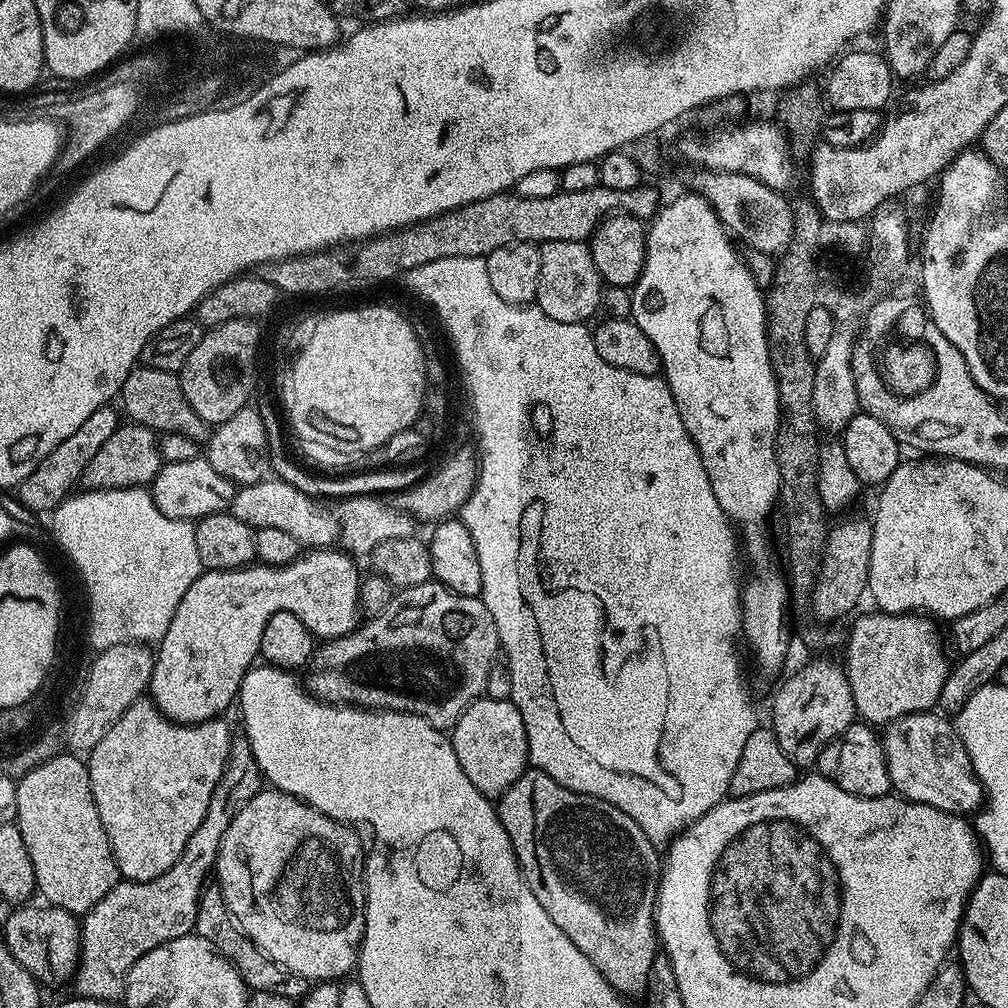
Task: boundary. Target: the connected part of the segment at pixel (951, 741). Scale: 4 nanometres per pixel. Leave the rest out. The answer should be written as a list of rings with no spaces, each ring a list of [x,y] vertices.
[[[932,710],[910,713],[883,729],[882,743],[890,782],[903,799],[914,804],[925,804],[939,812],[975,813],[985,801],[984,787],[972,769],[964,737],[957,734],[951,719],[935,714]]]

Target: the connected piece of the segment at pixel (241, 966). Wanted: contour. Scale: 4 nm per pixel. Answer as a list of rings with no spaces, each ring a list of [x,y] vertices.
[[[215,882],[204,885],[204,893],[200,895],[200,901],[198,902],[194,932],[195,935],[205,939],[210,946],[236,968],[238,974],[251,991],[282,994],[286,998],[293,1000],[293,1002],[299,1001],[308,993],[310,982],[306,978],[286,971],[280,964],[275,964],[265,952],[258,950],[258,946],[254,946],[254,942],[250,942],[250,938],[245,932],[236,927],[232,915],[228,912],[228,907],[224,904],[220,886]]]

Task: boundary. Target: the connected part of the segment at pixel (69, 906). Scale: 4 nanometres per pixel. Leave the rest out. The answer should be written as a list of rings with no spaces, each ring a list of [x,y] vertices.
[[[65,754],[58,757],[50,758],[49,761],[42,762],[37,768],[30,769],[23,777],[16,780],[16,810],[14,813],[14,823],[16,828],[22,834],[22,842],[26,842],[26,850],[30,854],[30,862],[34,866],[34,874],[36,875],[36,892],[44,895],[49,905],[53,908],[61,908],[73,914],[87,914],[94,905],[102,902],[102,898],[106,898],[106,894],[110,894],[110,890],[121,879],[121,874],[116,868],[116,859],[112,853],[110,842],[106,838],[106,830],[102,826],[102,818],[98,814],[98,806],[94,806],[94,798],[90,790],[90,778],[88,777],[87,763],[79,755]]]

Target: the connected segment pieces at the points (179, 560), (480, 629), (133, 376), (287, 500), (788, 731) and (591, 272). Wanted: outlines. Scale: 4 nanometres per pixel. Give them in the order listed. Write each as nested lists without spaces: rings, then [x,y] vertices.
[[[147,487],[142,488],[90,488],[77,491],[75,494],[63,500],[51,513],[52,533],[54,540],[63,540],[59,551],[72,559],[74,567],[80,571],[80,580],[88,591],[88,640],[93,644],[93,649],[103,650],[110,646],[119,644],[143,644],[145,646],[155,645],[170,630],[170,618],[174,618],[174,610],[178,610],[178,602],[182,602],[182,594],[190,590],[190,586],[200,576],[202,565],[198,558],[198,542],[196,541],[196,530],[191,520],[175,520],[162,510],[154,502],[151,491]]]
[[[429,582],[399,589],[380,616],[373,616],[367,622],[361,623],[359,629],[350,633],[349,636],[340,636],[336,640],[323,641],[315,649],[314,655],[306,669],[306,675],[308,675],[306,684],[318,700],[341,706],[371,708],[378,712],[409,712],[415,716],[422,717],[423,720],[430,722],[435,728],[451,730],[458,722],[461,714],[472,705],[472,701],[485,695],[488,679],[490,678],[490,670],[492,665],[497,663],[501,652],[496,623],[490,614],[490,610],[486,610],[486,606],[480,596],[463,596],[457,592],[452,592],[445,584]]]
[[[137,366],[132,369],[126,382],[121,386],[118,400],[119,403],[124,403],[123,411],[126,416],[128,411],[127,419],[131,423],[151,428],[157,434],[177,432],[186,434],[186,438],[194,438],[201,442],[207,441],[210,435],[209,425],[205,424],[202,418],[198,418],[190,402],[186,402],[179,375],[175,372],[158,370],[151,366],[145,366],[145,368]]]
[[[265,478],[257,484],[243,485],[232,500],[230,511],[238,522],[246,522],[251,528],[274,526],[285,534],[291,534],[296,541],[308,550],[328,550],[339,541],[340,530],[335,511],[323,508],[321,501],[308,496],[290,482],[277,478]]]
[[[812,658],[805,668],[800,668],[780,689],[772,700],[772,721],[770,727],[772,733],[778,738],[778,746],[798,766],[815,765],[816,759],[822,754],[822,750],[834,738],[838,738],[857,719],[854,698],[851,697],[850,682],[847,680],[845,669],[835,664],[832,658]]]
[[[585,241],[546,242],[539,245],[542,254],[542,270],[538,270],[538,290],[535,307],[541,308],[554,322],[582,324],[602,308],[606,285],[594,266],[591,247]]]

